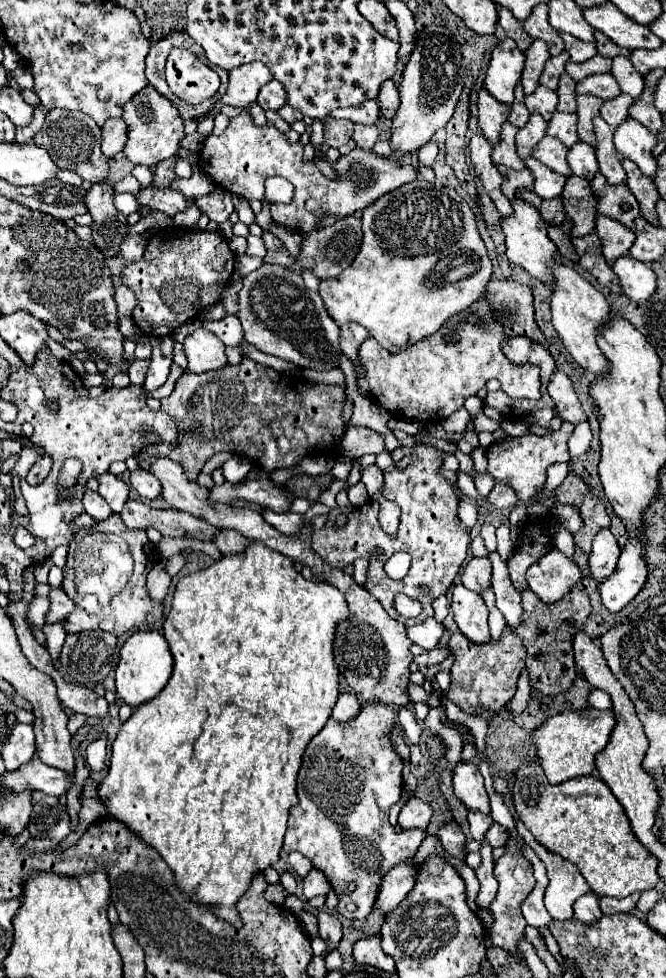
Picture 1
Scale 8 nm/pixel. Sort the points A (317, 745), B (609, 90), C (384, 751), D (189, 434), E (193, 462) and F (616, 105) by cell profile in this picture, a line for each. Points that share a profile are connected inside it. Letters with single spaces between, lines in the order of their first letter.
A C
B
D E
F

